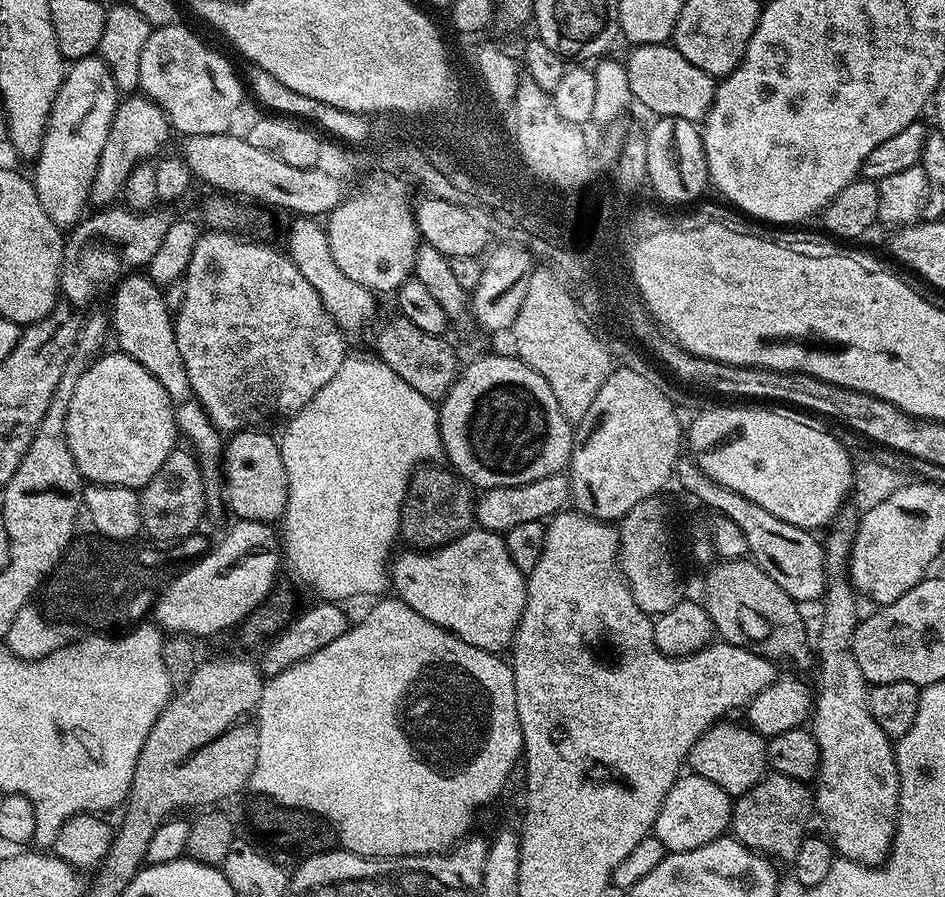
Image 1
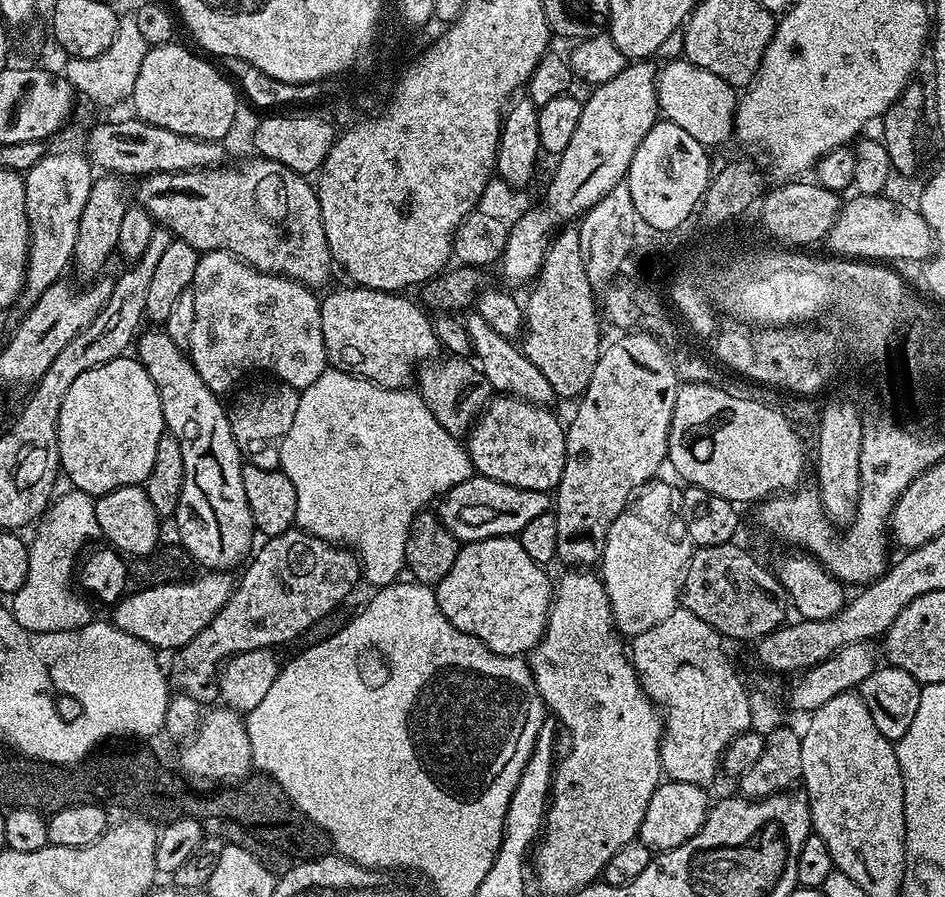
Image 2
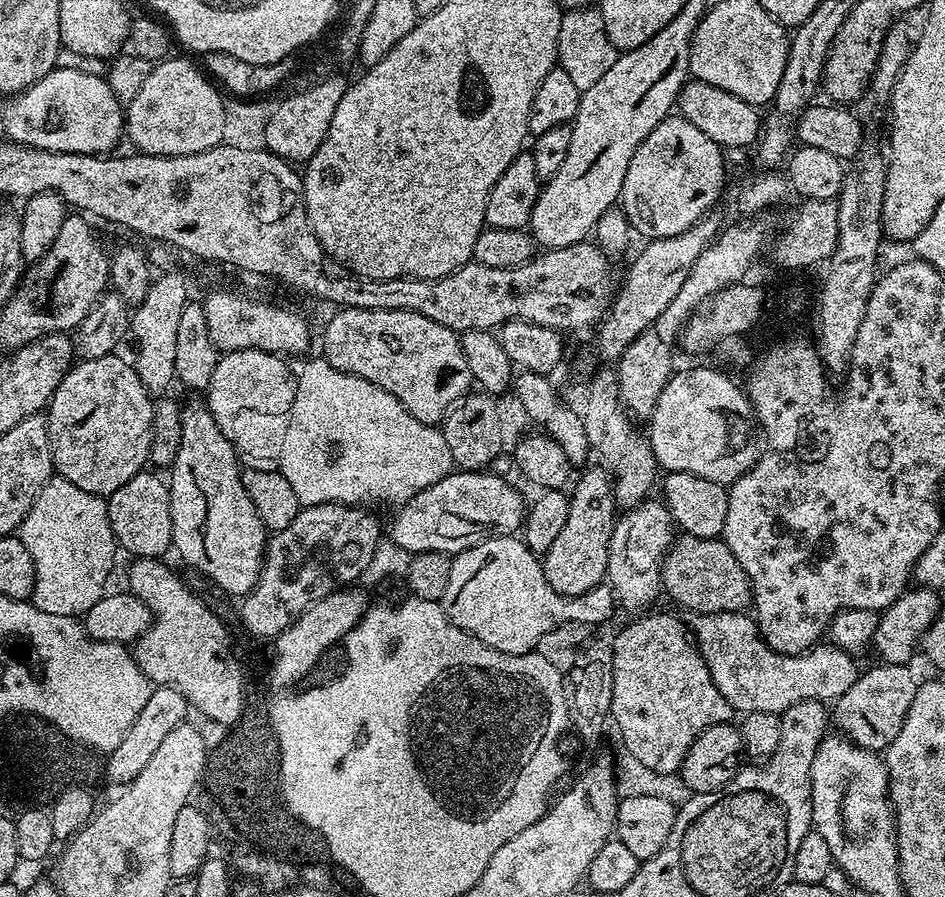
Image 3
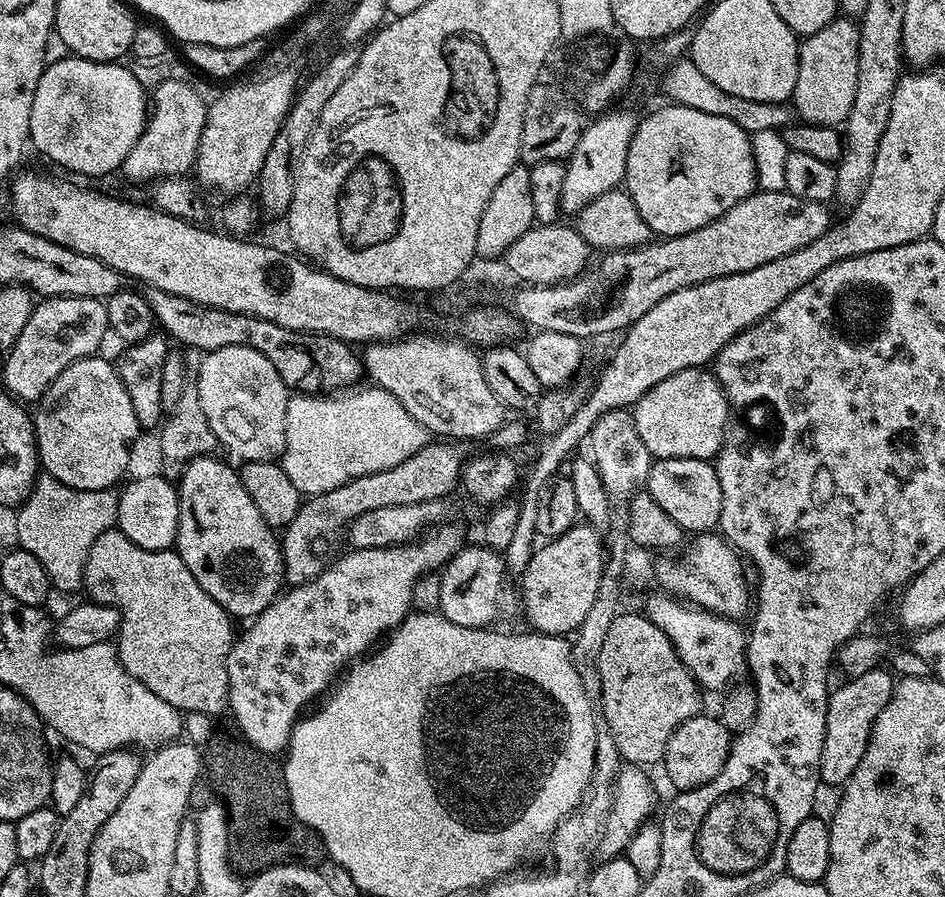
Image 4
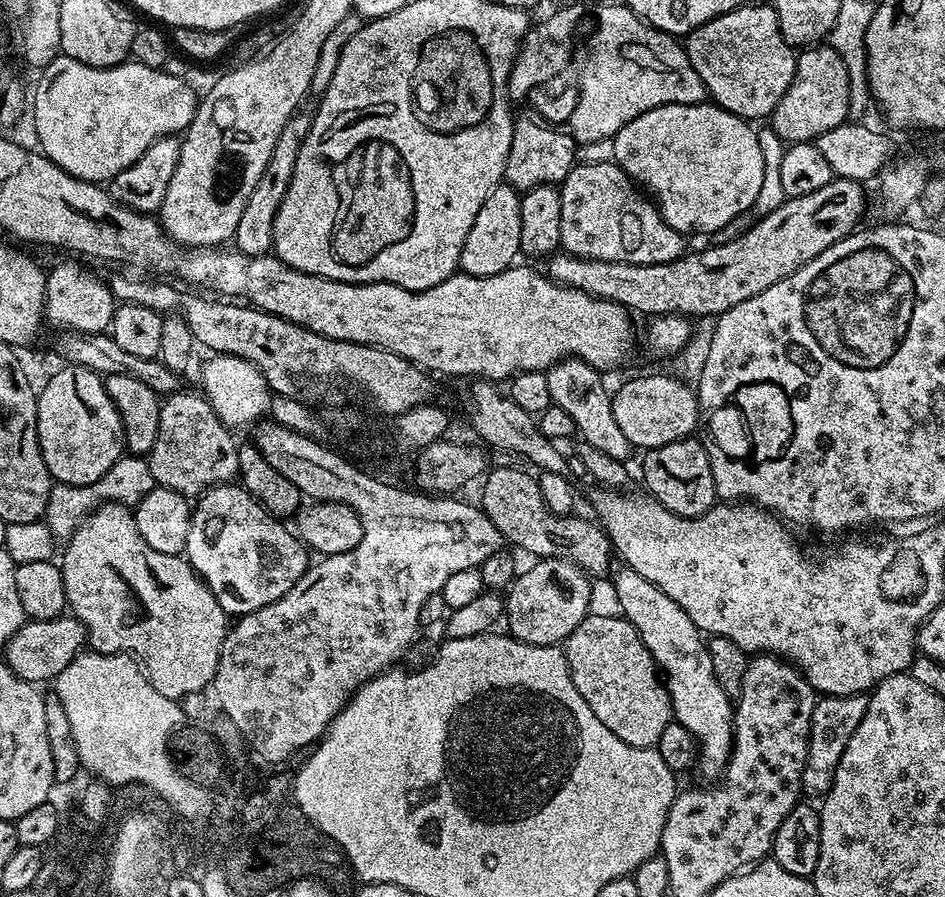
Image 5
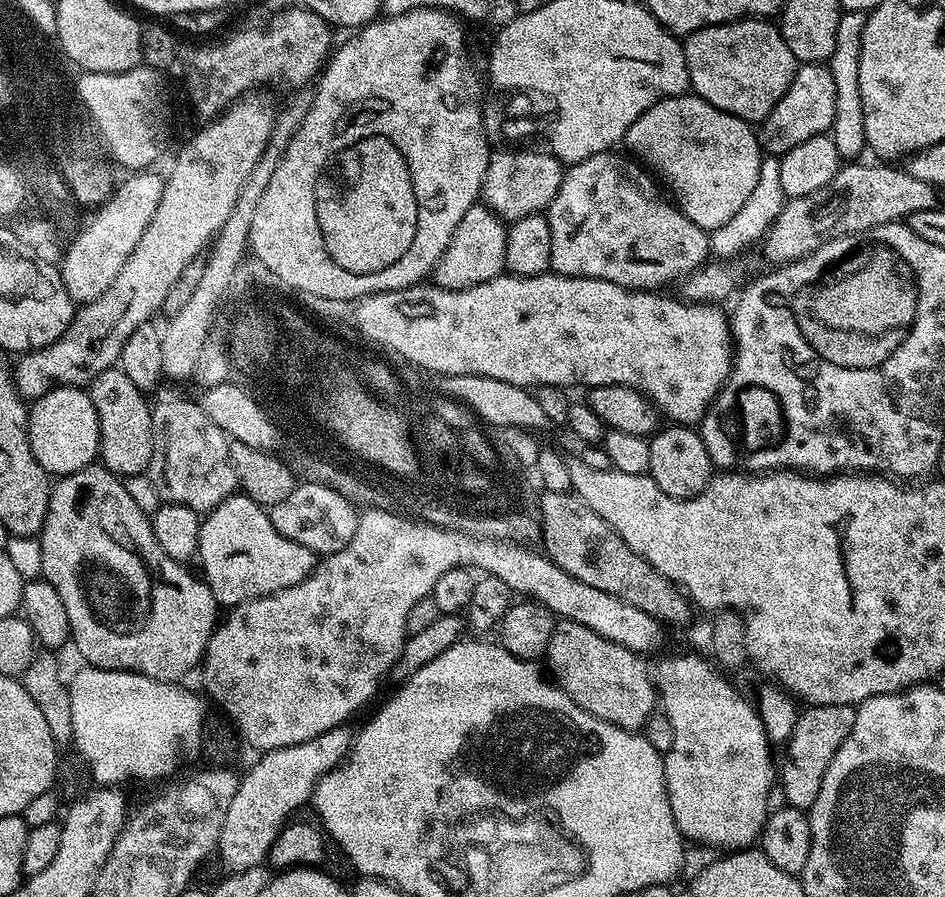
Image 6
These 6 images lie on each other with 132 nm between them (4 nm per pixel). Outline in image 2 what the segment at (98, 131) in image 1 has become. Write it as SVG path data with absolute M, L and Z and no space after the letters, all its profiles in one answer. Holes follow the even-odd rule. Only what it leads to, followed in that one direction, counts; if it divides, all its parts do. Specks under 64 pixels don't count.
M79 147L45 151L31 170L23 173L26 190L26 218L28 219L28 265L24 271L24 289L14 305L17 313L28 312L56 284L73 263L74 246L78 242L78 226L86 198L94 179L94 169Z

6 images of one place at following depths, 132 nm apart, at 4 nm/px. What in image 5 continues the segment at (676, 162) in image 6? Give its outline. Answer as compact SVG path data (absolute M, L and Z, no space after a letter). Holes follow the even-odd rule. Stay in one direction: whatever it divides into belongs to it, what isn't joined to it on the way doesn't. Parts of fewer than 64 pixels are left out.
M705 102L702 104L663 104L654 110L646 110L646 114L634 118L634 122L626 122L626 126L622 126L622 130L618 130L618 134L612 137L610 141L610 147L612 147L610 156L632 181L655 197L654 203L656 207L659 208L662 218L673 230L681 234L689 234L688 232L720 232L739 212L744 212L747 208L749 211L755 205L758 198L758 190L762 190L764 163L762 162L762 146L758 142L756 134L757 129L749 121L742 119L740 116L730 114L725 108L718 107L715 102Z

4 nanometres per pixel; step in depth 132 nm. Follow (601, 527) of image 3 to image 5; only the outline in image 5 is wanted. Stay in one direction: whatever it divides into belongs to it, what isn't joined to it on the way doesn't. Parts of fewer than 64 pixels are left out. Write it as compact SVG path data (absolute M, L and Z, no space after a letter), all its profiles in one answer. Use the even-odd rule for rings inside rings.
M540 558L528 569L521 571L516 579L506 589L503 619L508 620L507 635L515 640L521 640L534 646L560 646L568 639L568 635L577 628L585 616L589 615L592 604L592 584L587 572L580 569L577 564L559 558Z

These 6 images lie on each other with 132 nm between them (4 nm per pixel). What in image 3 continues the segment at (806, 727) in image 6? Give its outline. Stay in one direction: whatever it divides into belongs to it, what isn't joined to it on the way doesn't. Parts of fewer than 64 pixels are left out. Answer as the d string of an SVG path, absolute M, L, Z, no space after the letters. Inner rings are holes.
M877 663L877 668L869 672L861 671L851 681L850 690L834 701L830 716L841 733L852 743L871 752L880 754L887 749L894 738L898 738L898 730L906 722L906 710L910 710L910 702L914 702L914 694L918 687L918 679L911 672L908 664Z

